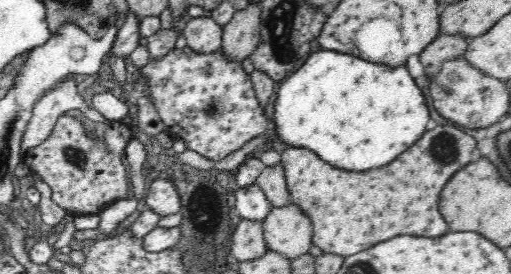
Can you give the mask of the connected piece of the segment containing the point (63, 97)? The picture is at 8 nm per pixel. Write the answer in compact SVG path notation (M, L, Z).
M65 80L54 91L44 95L34 106L32 117L21 141L20 162L29 150L39 147L46 141L56 125L58 118L67 111L79 110L82 115L93 122L106 122L107 119L94 107L89 107L77 92L74 80Z

